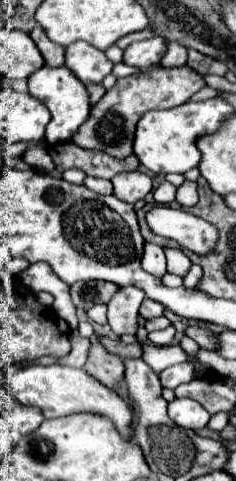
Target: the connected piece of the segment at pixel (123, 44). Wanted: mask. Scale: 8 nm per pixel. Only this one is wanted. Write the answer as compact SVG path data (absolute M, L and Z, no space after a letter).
M145 28L143 32L135 32L135 34L127 34L127 36L123 36L123 38L117 42L117 46L125 50L129 44L139 42L139 40L147 40L149 36L153 36L153 30L151 30L151 28Z

